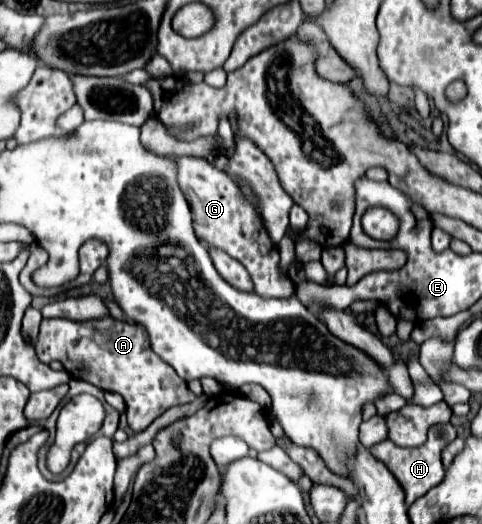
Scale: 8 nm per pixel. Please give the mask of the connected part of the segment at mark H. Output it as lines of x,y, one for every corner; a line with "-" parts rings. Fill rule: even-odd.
447,422
447,424
435,424
435,426
431,426
429,428
427,442
423,446
417,446
417,448
401,448
397,444
391,444
391,440
383,440
383,442
375,444
371,448
371,452
373,452
373,456
377,460
385,462
387,468
393,472
393,476
399,480
399,484
403,486
405,496
407,496
407,506
411,506
417,498
421,498
431,488
435,488
435,484
441,484
443,474
445,474
445,468
441,464
441,450
449,442
453,442
455,438
457,438
457,430
453,428
451,422

